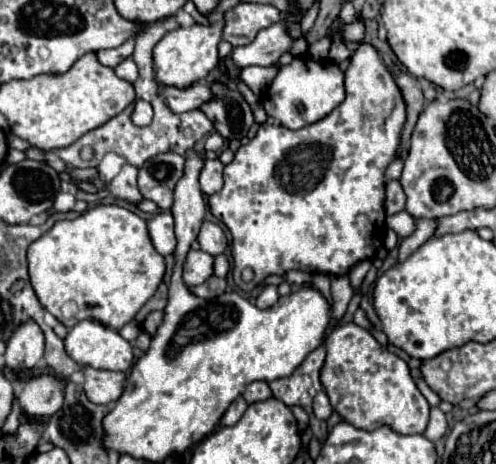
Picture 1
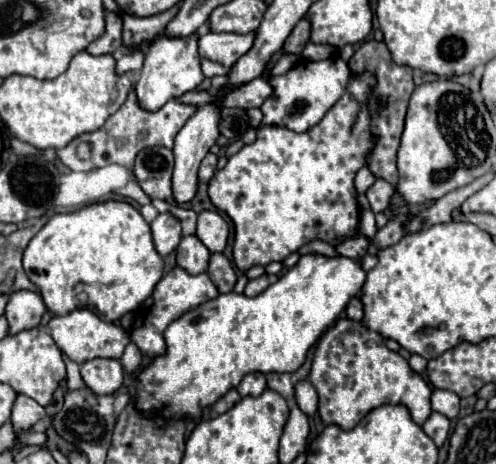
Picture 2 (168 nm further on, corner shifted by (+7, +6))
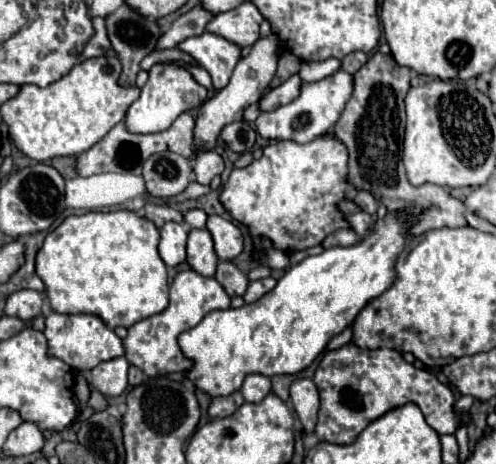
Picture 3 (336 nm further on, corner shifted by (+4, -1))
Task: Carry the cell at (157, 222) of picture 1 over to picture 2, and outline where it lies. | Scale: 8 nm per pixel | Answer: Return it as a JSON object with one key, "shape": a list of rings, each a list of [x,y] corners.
{"shape":[[[172,212],[158,214],[156,220],[152,220],[150,228],[152,228],[154,246],[156,246],[160,256],[170,254],[178,246],[180,238],[182,238],[180,236],[180,220]]]}

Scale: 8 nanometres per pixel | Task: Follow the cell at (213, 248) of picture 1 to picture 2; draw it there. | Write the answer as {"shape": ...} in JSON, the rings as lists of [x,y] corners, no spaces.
{"shape":[[[204,210],[198,214],[198,228],[196,228],[196,236],[202,240],[202,244],[210,250],[210,252],[222,252],[226,248],[228,242],[228,222],[212,210]]]}

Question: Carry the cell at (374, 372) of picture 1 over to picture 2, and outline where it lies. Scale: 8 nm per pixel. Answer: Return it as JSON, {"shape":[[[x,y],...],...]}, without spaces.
{"shape":[[[350,318],[336,320],[334,326],[320,336],[308,378],[320,396],[318,412],[322,422],[336,424],[344,430],[352,430],[370,410],[384,404],[406,406],[416,424],[424,424],[432,412],[430,384],[416,374],[398,352],[388,350],[378,332]]]}

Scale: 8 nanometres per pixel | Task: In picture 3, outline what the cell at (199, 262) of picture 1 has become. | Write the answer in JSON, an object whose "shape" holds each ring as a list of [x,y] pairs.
{"shape":[[[191,229],[187,241],[187,263],[203,277],[213,277],[217,271],[217,255],[207,229]]]}

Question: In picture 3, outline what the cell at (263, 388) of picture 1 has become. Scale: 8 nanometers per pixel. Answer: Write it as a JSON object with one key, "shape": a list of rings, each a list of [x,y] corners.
{"shape":[[[251,373],[245,377],[243,385],[241,385],[241,393],[245,397],[245,401],[249,403],[259,403],[265,395],[271,393],[271,379],[259,373]]]}

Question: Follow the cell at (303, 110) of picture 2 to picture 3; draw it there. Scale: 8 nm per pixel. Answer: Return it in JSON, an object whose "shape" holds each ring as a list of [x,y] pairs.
{"shape":[[[339,69],[335,75],[325,77],[323,81],[303,83],[301,95],[295,101],[279,107],[275,111],[261,113],[255,121],[255,127],[261,137],[271,139],[271,141],[291,139],[295,143],[309,143],[321,135],[327,135],[333,129],[333,125],[339,121],[343,107],[349,101],[351,93],[353,93],[353,77],[349,73],[345,73],[343,69]]]}

